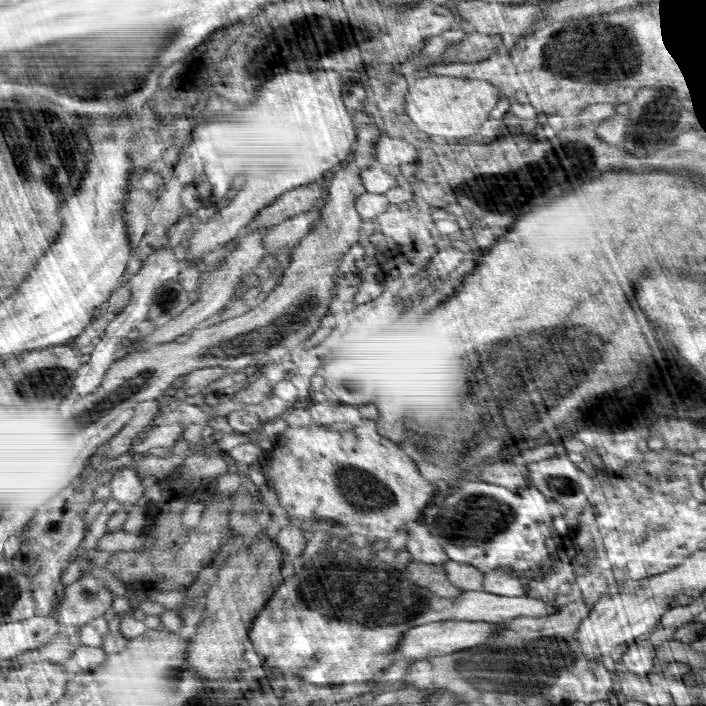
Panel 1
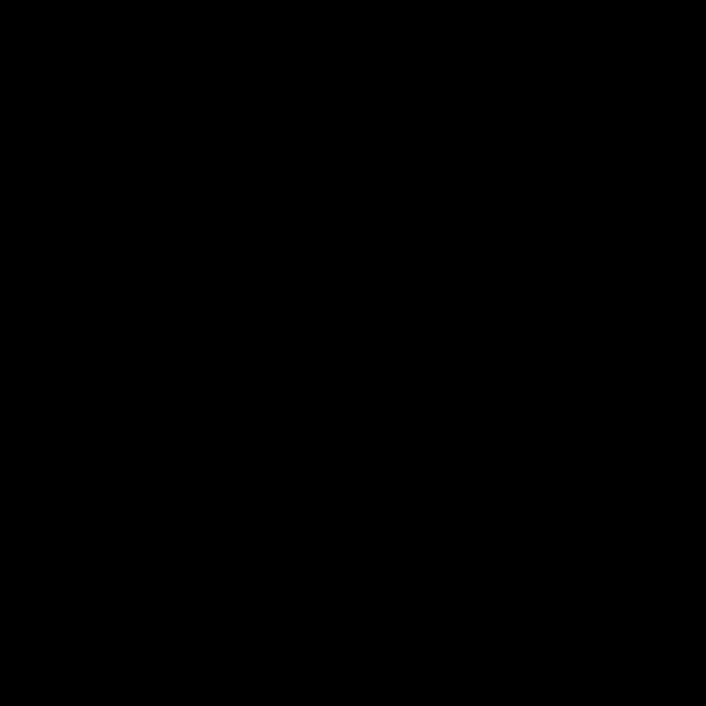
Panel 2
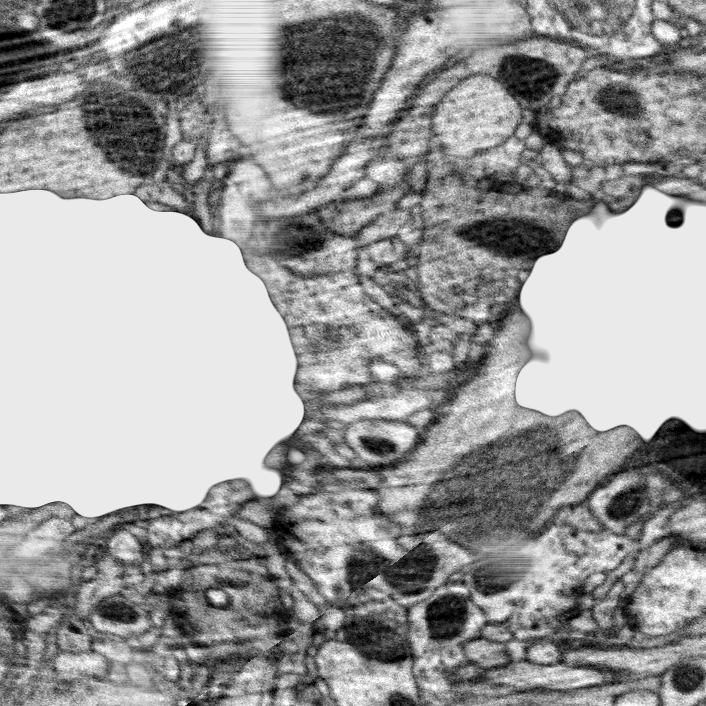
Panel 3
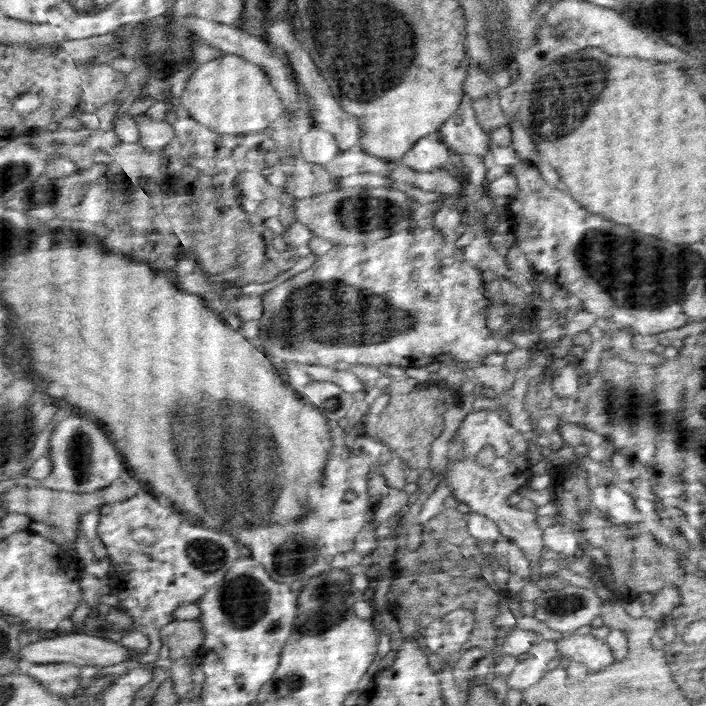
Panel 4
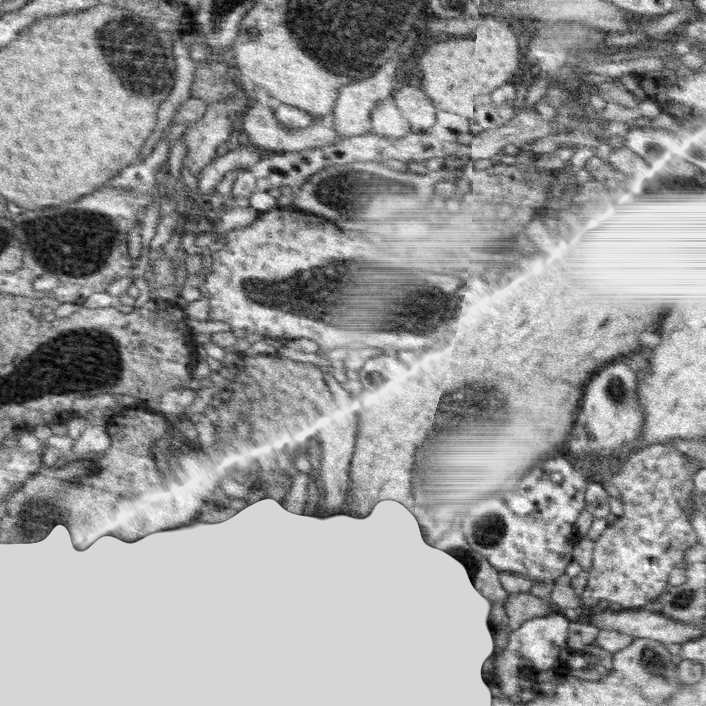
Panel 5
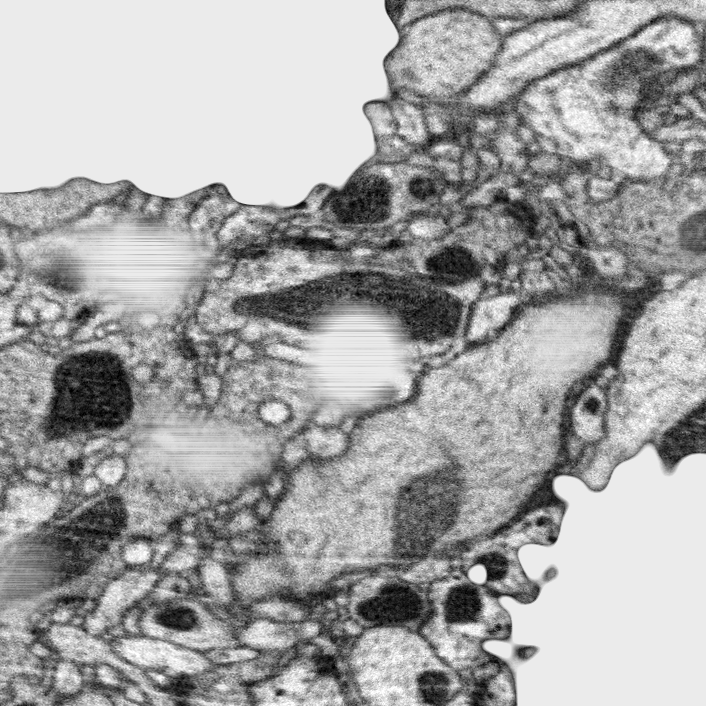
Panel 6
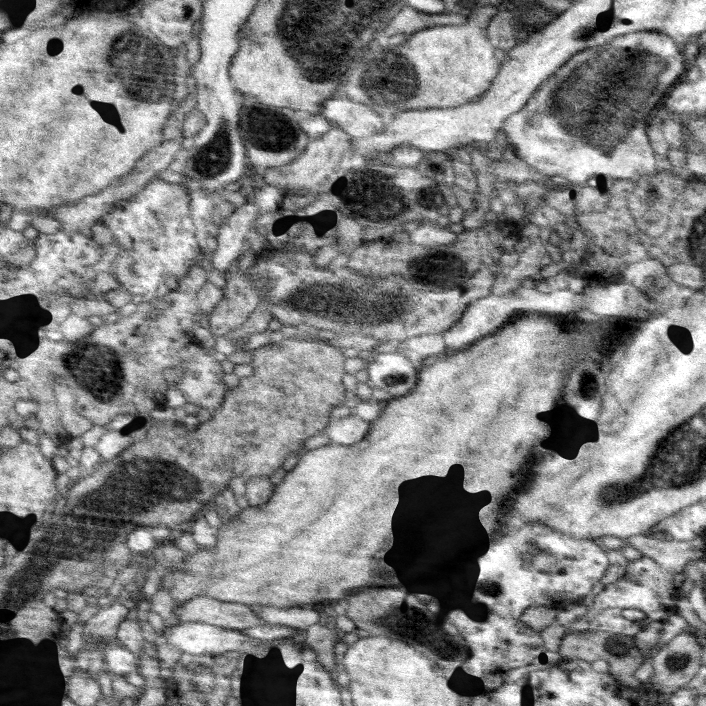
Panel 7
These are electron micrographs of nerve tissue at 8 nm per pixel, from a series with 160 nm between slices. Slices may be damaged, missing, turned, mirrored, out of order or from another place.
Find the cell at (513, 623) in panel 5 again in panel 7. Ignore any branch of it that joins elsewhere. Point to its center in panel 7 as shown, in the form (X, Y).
(622, 654)

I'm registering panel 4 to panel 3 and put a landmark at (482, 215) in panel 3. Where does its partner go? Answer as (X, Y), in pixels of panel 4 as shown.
(197, 201)

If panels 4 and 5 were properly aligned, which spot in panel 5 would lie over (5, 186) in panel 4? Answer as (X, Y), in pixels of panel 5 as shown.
(702, 159)

